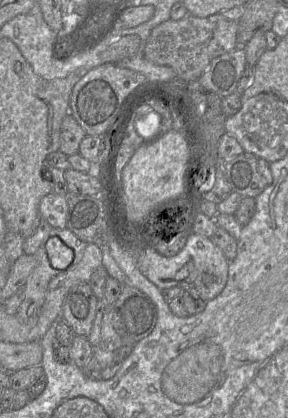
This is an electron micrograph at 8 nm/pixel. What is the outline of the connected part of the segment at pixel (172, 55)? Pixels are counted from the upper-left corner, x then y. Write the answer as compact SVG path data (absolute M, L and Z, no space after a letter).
M189 13L180 20L168 19L152 29L144 47L143 55L145 59L157 65L171 67L177 77L186 82L196 81L206 70L209 64L218 56L221 56L237 45L238 21L225 18L220 13L200 18Z

